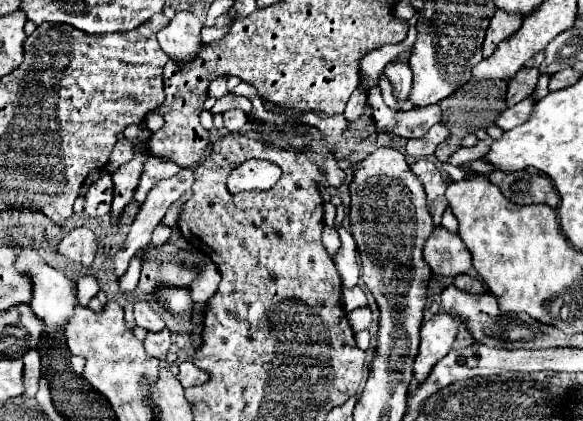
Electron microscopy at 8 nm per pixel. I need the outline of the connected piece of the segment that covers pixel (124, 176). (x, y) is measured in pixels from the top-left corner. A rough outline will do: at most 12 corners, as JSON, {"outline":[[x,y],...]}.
{"outline":[[132,142],[134,158],[114,174],[112,226],[132,202],[144,162],[150,158],[144,142]]}

